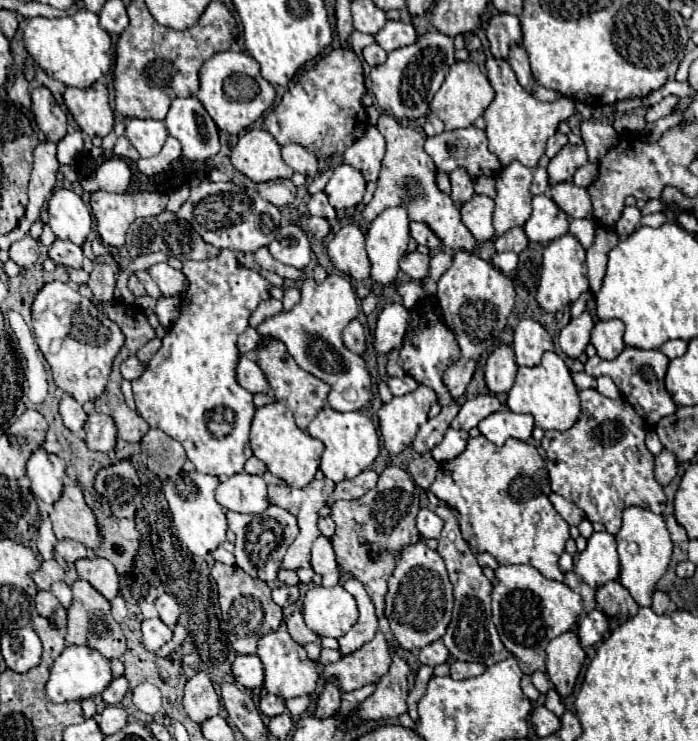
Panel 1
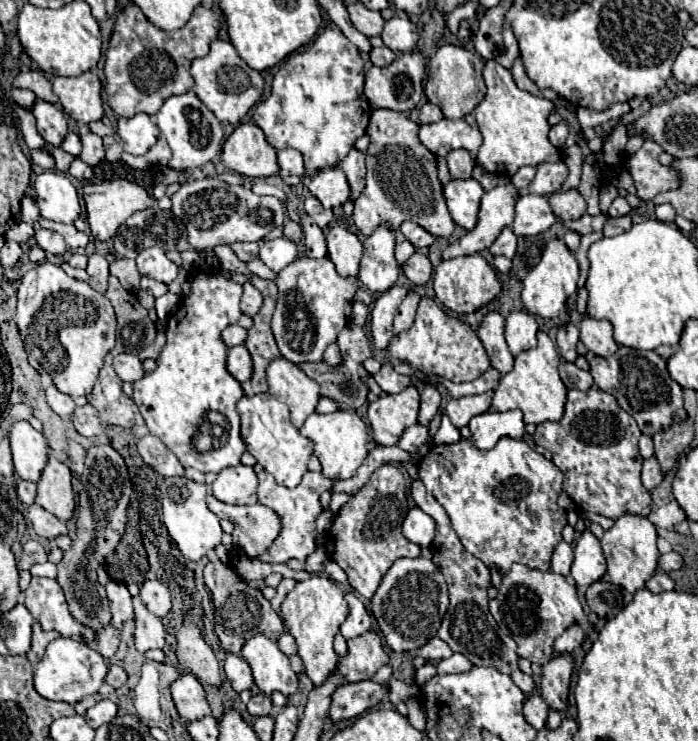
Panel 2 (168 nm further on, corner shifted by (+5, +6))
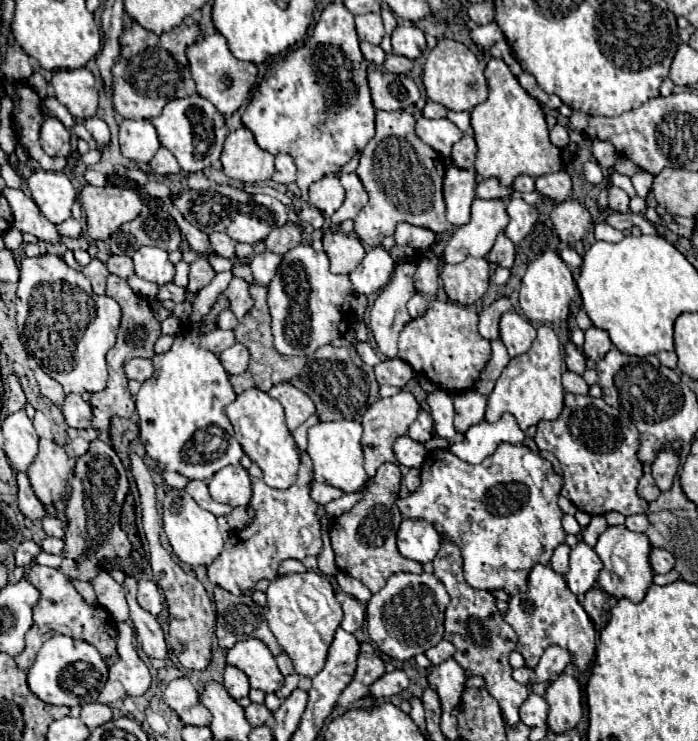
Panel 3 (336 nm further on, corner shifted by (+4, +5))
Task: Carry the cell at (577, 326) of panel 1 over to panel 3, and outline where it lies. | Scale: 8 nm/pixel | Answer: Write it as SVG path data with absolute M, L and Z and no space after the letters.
M568 341L566 345L564 345L564 359L566 359L566 367L570 369L570 371L574 371L574 373L584 373L584 369L586 369L586 359L584 359L584 355L576 349L576 345L572 343L572 341Z

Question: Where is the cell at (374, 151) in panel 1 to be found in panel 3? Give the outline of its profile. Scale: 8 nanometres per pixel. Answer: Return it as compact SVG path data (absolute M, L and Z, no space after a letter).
M356 173L340 175L340 181L346 189L346 199L344 199L342 207L332 215L332 223L342 223L346 219L354 219L358 215L358 211L368 203L368 193Z

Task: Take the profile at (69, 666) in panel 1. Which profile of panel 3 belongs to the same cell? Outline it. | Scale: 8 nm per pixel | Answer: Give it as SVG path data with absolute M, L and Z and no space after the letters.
M66 635L50 637L42 645L36 663L28 669L30 691L50 705L74 707L82 703L94 703L106 679L108 679L108 665L104 663L102 655L90 643L74 641L72 637Z

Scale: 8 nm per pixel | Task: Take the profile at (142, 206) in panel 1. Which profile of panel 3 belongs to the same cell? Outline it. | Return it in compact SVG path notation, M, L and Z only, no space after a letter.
M86 185L80 193L80 203L92 239L108 239L122 223L136 219L142 209L142 199L134 189L114 185Z

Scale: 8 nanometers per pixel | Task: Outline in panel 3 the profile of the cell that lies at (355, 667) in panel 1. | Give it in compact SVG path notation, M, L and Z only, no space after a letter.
M362 643L360 657L358 657L358 669L356 669L354 679L364 685L372 685L382 675L384 675L384 661L376 655L376 651L370 643Z

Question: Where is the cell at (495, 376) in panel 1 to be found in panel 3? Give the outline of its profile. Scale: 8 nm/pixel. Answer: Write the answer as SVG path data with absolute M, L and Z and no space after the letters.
M506 297L496 299L490 307L486 307L480 313L480 323L478 323L478 331L484 339L494 341L500 339L500 317L502 313L506 313L510 309L510 301Z

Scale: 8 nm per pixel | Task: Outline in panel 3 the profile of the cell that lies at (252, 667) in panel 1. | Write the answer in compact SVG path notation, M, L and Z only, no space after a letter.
M226 665L226 671L224 671L224 687L226 687L226 691L234 699L248 697L248 691L250 691L250 683L248 683L246 673L240 671L238 667L232 667L232 665Z

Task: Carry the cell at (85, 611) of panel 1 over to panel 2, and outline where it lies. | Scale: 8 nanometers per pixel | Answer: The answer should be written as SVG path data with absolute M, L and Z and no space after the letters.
M93 446L87 450L85 470L81 474L79 490L79 512L75 522L75 536L71 548L65 550L63 560L57 564L57 582L61 584L71 614L85 626L97 630L111 622L109 600L105 588L97 582L97 568L103 564L105 554L113 554L127 522L127 504L131 494L131 478L125 460L113 446Z

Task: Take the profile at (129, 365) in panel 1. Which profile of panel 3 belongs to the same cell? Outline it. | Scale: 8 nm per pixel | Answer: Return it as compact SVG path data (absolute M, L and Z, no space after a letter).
M130 359L128 363L124 363L124 373L128 379L136 379L136 381L146 381L152 375L152 361L150 359Z

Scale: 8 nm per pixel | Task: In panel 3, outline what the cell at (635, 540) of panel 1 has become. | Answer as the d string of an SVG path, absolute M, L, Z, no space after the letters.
M616 525L616 527L608 527L598 537L598 543L594 549L604 563L604 569L600 571L600 577L598 577L600 587L618 599L626 597L634 603L640 603L644 599L648 587L652 585L652 577L654 577L654 571L650 567L652 545L650 545L648 537L644 533L628 531L624 525Z

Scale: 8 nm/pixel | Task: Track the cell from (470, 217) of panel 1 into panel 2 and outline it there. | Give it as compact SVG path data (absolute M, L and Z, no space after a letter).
M451 180L443 186L443 194L447 200L447 208L451 218L465 230L471 230L477 224L479 202L483 196L483 188L477 180Z

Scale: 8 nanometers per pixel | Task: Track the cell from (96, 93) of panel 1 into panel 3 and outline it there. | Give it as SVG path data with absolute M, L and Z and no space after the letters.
M82 67L74 71L58 71L54 73L50 85L54 87L54 95L76 119L88 119L96 115L98 109L98 89L94 75Z

